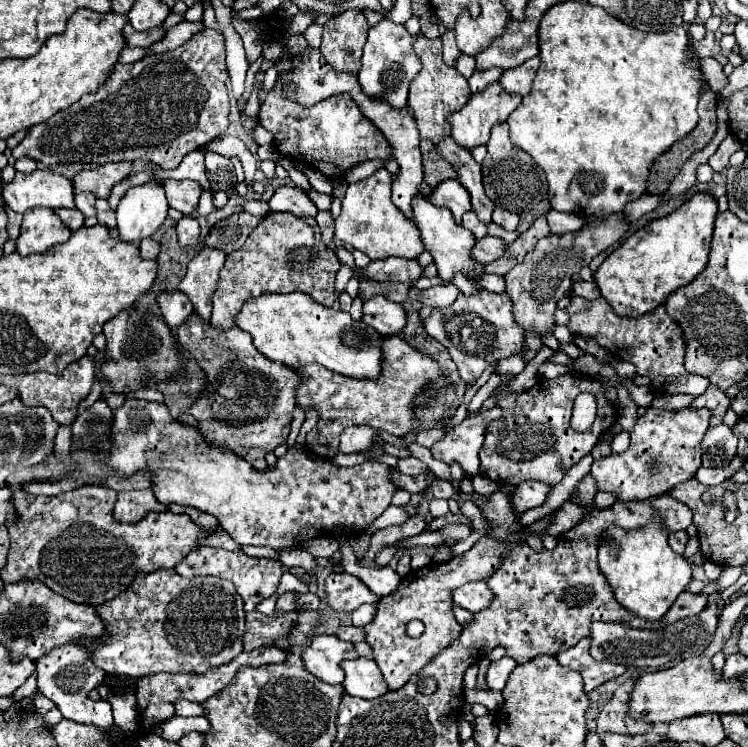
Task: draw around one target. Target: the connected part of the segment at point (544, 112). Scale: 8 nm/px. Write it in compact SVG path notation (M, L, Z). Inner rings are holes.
M559 2L553 8L549 8L541 22L539 22L539 50L541 50L541 66L537 70L537 76L533 80L533 88L529 92L529 96L523 98L521 106L509 116L507 124L511 128L511 142L525 150L545 172L547 182L549 182L549 190L547 190L547 198L551 208L561 210L561 212L571 212L571 214L579 214L579 216L605 216L605 214L613 214L613 212L621 212L623 206L629 200L639 198L645 192L645 180L647 180L647 172L651 162L665 152L673 142L677 142L679 138L683 138L685 134L689 134L699 116L697 116L697 100L699 100L699 92L701 92L701 70L699 70L699 58L693 56L691 60L687 60L687 50L689 40L687 40L687 32L683 26L673 28L669 32L641 32L635 30L629 24L623 24L621 20L613 18L611 14L607 14L603 8L599 6L591 6L591 4L581 4L581 2Z

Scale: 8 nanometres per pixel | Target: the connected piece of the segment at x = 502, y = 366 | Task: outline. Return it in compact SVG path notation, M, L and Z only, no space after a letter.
M517 354L517 356L513 356L513 358L499 360L495 372L497 372L499 376L503 376L503 378L513 378L513 376L521 374L521 372L525 370L525 366L527 366L525 354Z

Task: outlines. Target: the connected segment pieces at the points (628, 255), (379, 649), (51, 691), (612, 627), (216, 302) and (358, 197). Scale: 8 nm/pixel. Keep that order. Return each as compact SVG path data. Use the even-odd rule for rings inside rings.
M707 192L695 194L675 212L651 220L615 248L593 274L601 296L611 304L615 314L631 318L647 314L661 306L673 290L689 284L707 266L715 216L715 198Z
M547 514L535 524L523 528L519 536L509 536L507 540L493 540L489 536L483 536L473 544L471 550L467 550L461 556L455 556L451 562L429 564L425 568L413 570L401 580L399 588L393 594L381 598L381 602L377 604L377 614L373 622L365 626L365 632L367 632L367 642L375 650L375 662L379 664L383 678L391 690L403 688L413 674L417 674L429 660L433 660L433 656L437 656L437 652L441 652L443 648L453 644L457 636L461 636L461 624L455 620L453 614L453 588L459 588L469 582L487 580L489 576L493 576L493 572L501 564L501 558L509 554L509 548L513 548L513 542L523 544L529 534L543 538L551 520L553 514ZM409 620L423 620L425 632L419 638L407 636L405 626Z
M65 644L61 648L51 650L43 658L39 658L35 664L37 664L39 692L57 704L63 718L75 720L79 724L93 724L93 726L99 726L103 730L113 726L111 704L103 702L103 700L93 702L89 698L89 692L103 682L105 672L93 664L91 652L87 648L81 648L77 644Z
M715 602L707 604L707 608L699 614L699 618L687 618L681 622L675 622L673 626L669 626L667 630L635 630L629 628L627 624L619 624L619 622L593 622L591 624L591 634L589 638L591 642L591 656L595 660L607 660L607 662L615 662L615 664L625 664L625 666L639 666L639 668L655 668L655 666L663 666L669 662L677 662L677 660L685 660L685 658L693 658L699 656L713 640L713 630L717 626L719 620L719 608Z
M269 212L261 218L261 224L249 234L245 246L235 254L229 254L221 270L221 282L213 294L211 322L217 330L229 330L235 326L235 318L249 298L261 294L279 292L303 292L323 306L333 306L335 274L341 268L335 252L321 240L317 220L311 216L293 216L289 212Z
M379 168L373 176L369 176L363 182L347 186L341 214L335 220L335 238L339 242L351 244L353 248L365 252L371 260L379 260L387 256L417 258L423 252L423 244L421 244L421 236L417 236L417 228L391 202L391 174L385 168Z

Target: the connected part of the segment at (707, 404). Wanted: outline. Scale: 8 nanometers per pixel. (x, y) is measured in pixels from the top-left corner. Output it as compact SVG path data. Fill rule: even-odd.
M713 384L705 390L703 396L697 396L697 398L691 402L693 408L709 408L709 410L713 412L713 416L711 416L711 426L723 422L723 416L725 416L725 412L727 412L729 404L731 404L731 398L729 398L723 390L719 390L717 386L713 386Z

